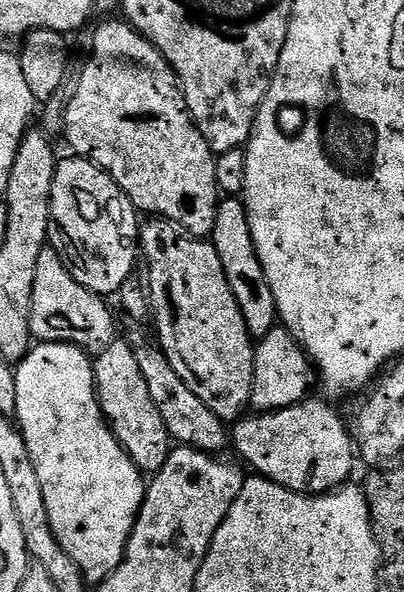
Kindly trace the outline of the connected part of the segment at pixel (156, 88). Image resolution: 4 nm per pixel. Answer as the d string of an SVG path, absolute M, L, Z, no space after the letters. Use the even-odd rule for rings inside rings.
M103 20L91 38L91 55L88 56L87 63L84 64L83 71L79 74L79 83L76 84L75 91L72 92L71 98L69 94L63 108L62 137L67 137L67 142L71 145L70 153L74 157L89 160L93 164L97 164L97 168L105 171L121 188L121 192L125 192L125 196L136 210L147 216L158 216L168 222L173 222L180 230L190 234L192 238L210 239L213 224L217 220L217 208L221 201L221 191L215 175L217 155L209 148L209 144L205 144L205 136L201 136L201 132L195 127L195 121L191 118L189 108L185 104L183 90L179 86L179 77L175 75L173 68L165 60L165 56L161 56L158 48L149 40L145 40L145 36L138 34L125 20L111 21L115 20Z

